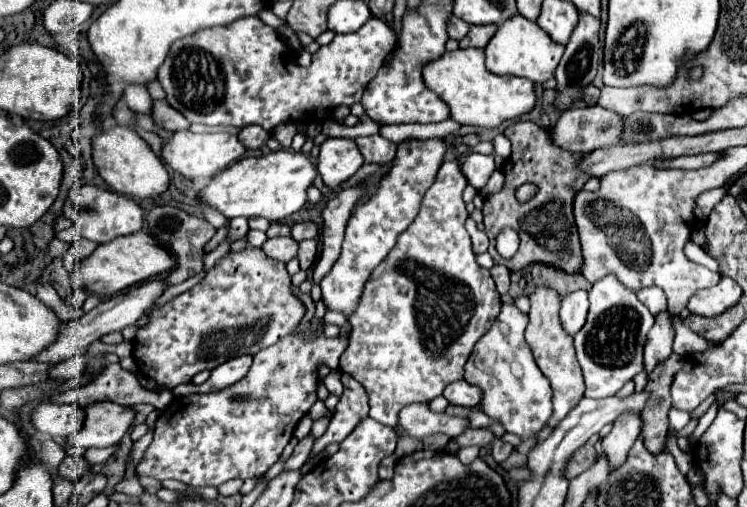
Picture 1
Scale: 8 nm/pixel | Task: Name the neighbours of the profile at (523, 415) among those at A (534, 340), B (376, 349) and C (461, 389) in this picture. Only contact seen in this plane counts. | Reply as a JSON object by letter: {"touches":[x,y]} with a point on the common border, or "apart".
{"A":{"touches":[538,367]},"B":{"touches":[478,340]},"C":{"touches":[475,386]}}

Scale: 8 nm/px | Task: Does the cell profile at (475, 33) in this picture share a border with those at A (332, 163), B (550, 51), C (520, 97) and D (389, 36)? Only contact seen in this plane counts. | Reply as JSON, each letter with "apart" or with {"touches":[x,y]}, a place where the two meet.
{"A":"apart","B":{"touches":[491,37]},"C":{"touches":[471,47]},"D":"apart"}

